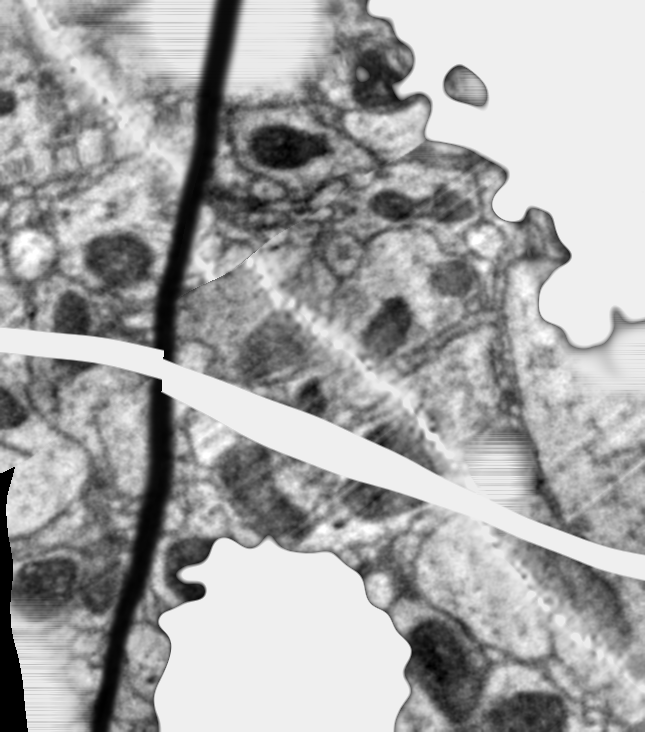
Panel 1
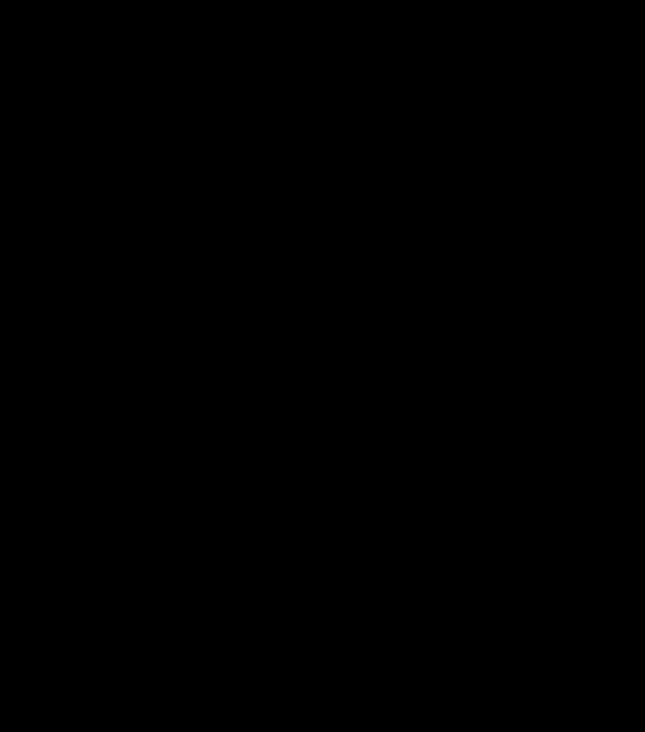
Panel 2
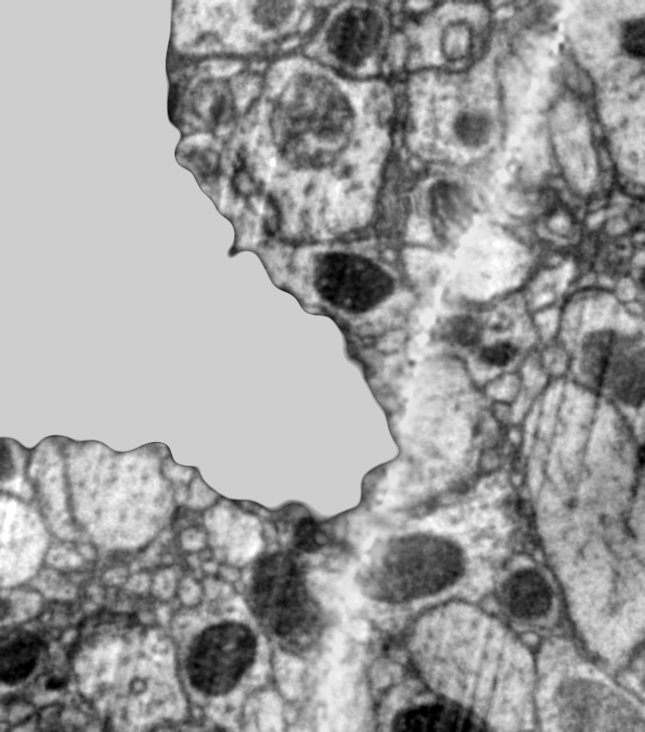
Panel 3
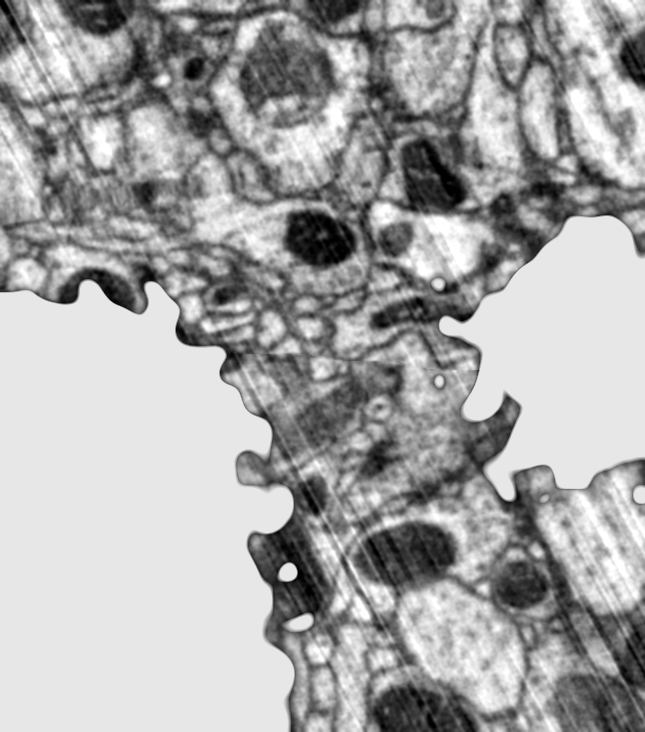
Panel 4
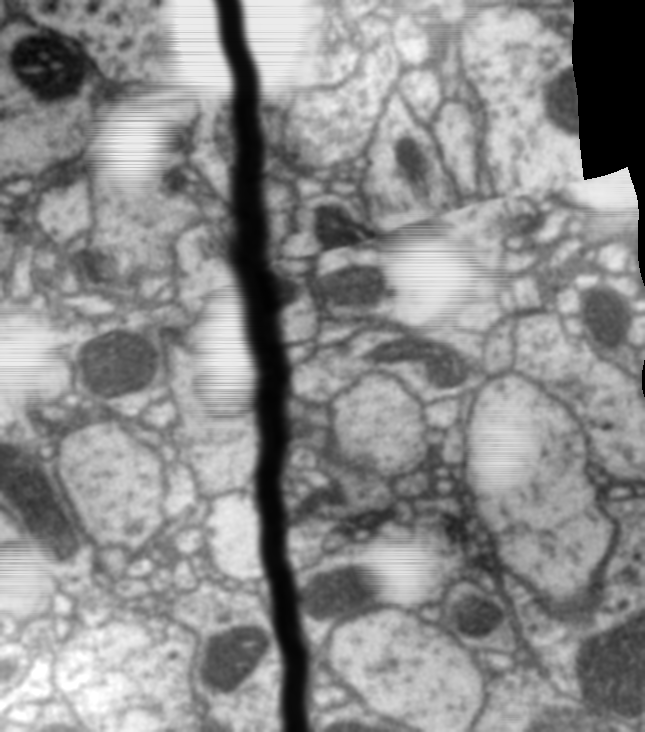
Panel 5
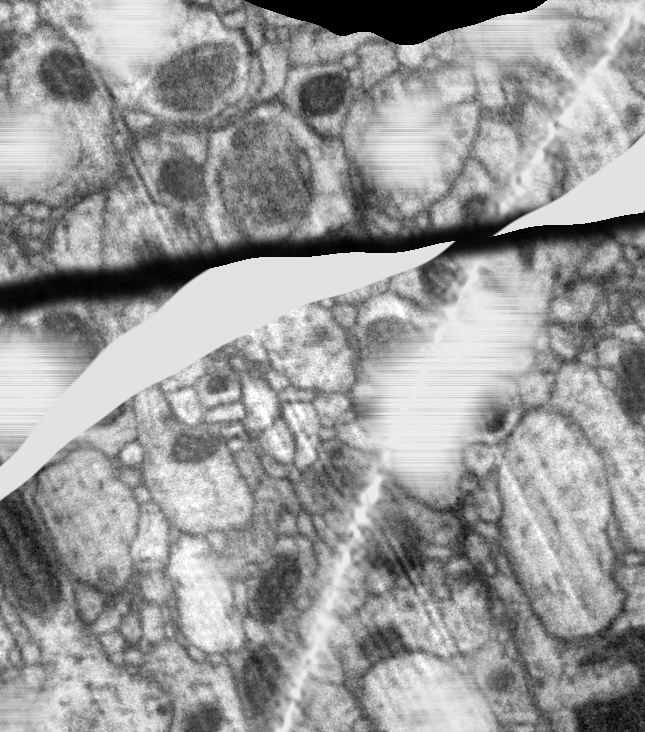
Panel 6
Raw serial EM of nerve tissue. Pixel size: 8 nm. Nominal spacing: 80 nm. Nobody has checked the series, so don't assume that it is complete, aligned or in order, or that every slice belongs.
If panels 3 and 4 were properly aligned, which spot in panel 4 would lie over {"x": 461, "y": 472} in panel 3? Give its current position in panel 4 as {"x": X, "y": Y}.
{"x": 459, "y": 458}

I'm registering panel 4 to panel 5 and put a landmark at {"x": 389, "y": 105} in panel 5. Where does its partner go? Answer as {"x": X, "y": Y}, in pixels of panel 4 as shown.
{"x": 481, "y": 53}

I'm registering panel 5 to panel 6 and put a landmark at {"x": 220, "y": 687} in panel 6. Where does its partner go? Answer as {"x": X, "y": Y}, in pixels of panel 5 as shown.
{"x": 258, "y": 618}

